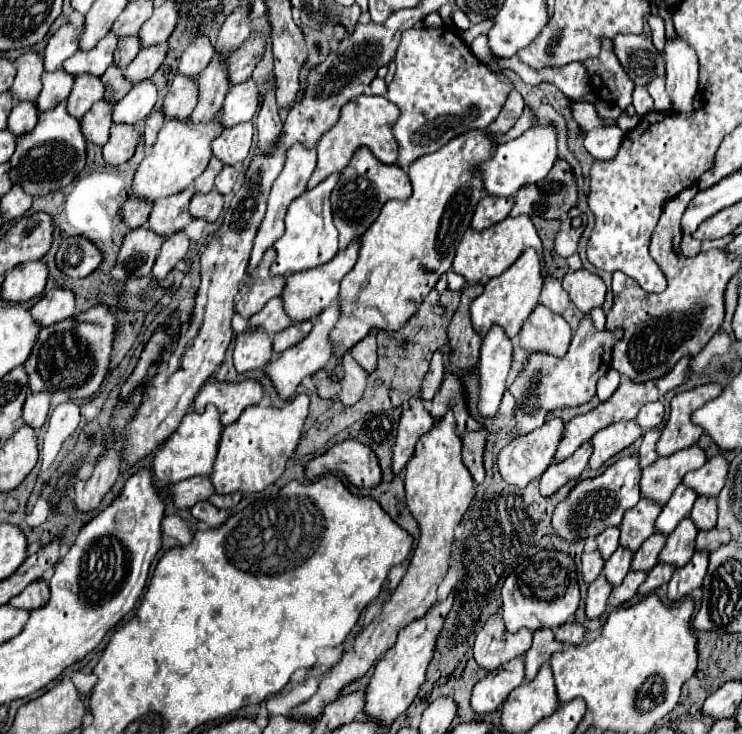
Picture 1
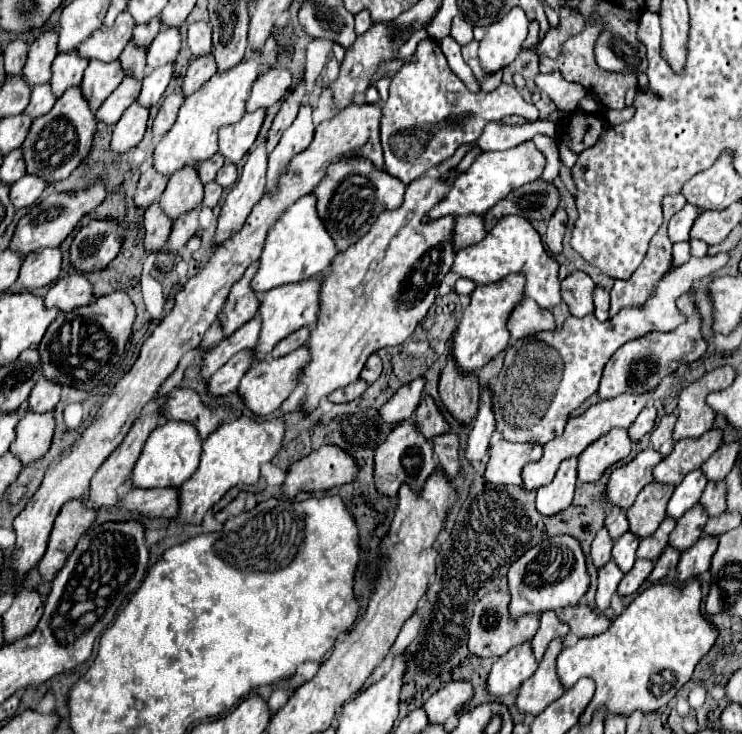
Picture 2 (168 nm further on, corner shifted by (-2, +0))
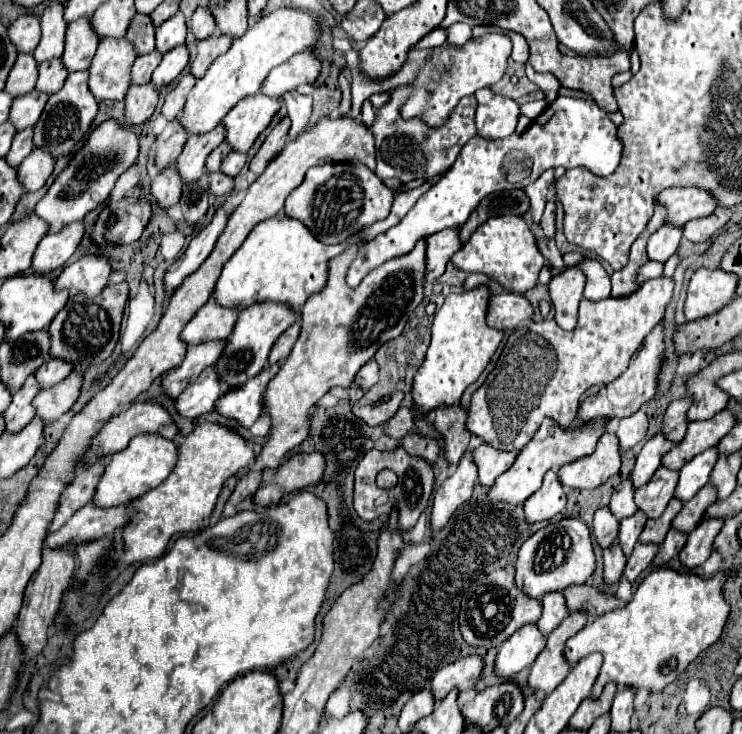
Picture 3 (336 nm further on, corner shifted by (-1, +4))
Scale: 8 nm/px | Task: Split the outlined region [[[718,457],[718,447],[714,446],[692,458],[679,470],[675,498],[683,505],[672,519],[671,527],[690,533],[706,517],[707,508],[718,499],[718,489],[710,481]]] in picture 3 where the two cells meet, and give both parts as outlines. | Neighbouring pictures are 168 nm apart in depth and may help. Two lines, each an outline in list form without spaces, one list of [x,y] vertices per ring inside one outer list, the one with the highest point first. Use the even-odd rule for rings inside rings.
[[[714,446],[695,458],[679,470],[679,479],[675,489],[675,498],[688,502],[696,492],[710,481],[710,475],[716,461],[718,461],[718,447]]]
[[[711,481],[702,486],[695,496],[684,502],[680,512],[672,519],[671,527],[690,533],[706,517],[707,508],[718,499],[718,489]]]

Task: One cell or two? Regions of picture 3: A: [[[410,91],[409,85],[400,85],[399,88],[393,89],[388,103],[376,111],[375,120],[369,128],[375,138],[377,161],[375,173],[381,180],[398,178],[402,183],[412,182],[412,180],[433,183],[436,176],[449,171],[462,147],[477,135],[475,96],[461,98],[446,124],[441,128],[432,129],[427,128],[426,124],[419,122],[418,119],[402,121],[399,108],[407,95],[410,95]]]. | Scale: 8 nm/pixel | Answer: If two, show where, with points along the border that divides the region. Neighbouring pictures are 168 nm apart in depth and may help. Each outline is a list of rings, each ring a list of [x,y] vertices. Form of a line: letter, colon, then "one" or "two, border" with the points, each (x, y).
A: one

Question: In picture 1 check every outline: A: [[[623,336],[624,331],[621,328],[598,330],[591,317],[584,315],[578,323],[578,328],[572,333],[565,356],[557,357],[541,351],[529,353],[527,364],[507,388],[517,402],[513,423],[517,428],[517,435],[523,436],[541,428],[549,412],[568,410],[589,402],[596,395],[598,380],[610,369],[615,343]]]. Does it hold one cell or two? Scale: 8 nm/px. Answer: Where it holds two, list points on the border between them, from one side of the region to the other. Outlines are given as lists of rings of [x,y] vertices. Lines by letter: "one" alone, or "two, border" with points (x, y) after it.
A: one

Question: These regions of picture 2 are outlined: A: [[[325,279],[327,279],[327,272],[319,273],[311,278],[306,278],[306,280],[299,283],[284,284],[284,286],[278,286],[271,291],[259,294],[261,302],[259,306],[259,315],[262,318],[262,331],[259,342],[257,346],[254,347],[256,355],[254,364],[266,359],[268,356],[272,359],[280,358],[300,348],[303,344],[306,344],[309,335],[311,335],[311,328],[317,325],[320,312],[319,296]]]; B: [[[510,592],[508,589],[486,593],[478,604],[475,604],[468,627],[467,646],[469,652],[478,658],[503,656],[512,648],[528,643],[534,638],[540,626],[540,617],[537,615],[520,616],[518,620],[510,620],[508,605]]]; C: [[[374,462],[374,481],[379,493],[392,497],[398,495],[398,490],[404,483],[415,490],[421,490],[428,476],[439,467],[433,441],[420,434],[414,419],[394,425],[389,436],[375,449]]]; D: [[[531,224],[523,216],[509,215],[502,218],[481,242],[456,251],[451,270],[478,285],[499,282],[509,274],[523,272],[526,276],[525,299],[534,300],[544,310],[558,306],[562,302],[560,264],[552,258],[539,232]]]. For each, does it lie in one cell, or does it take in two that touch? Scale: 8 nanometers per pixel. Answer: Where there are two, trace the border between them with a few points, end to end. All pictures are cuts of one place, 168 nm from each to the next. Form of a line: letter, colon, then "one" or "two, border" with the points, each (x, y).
A: two, border (310, 328), (307, 325), (302, 325), (295, 329), (283, 337), (272, 348), (269, 355)
B: one
C: one
D: one

